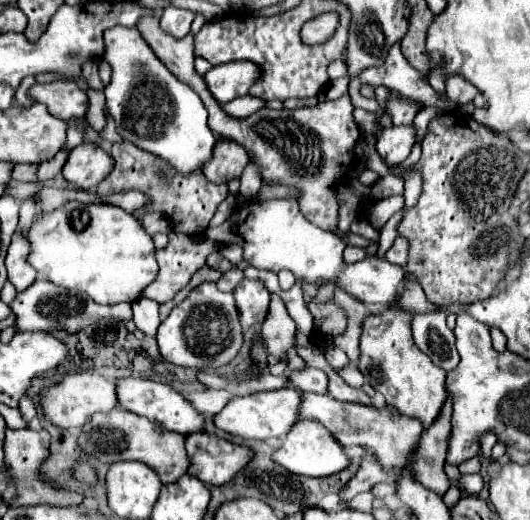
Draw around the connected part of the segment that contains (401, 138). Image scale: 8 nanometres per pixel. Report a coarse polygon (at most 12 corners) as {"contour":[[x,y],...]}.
{"contour":[[412,124],[388,126],[376,150],[388,166],[404,162],[416,142]]}

